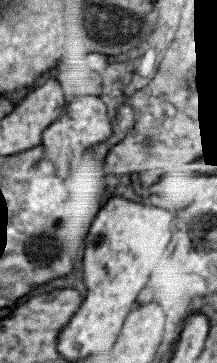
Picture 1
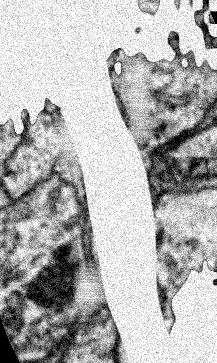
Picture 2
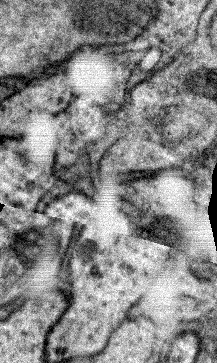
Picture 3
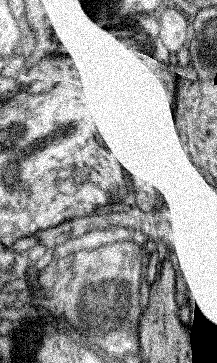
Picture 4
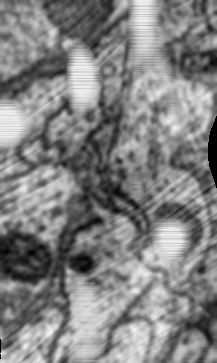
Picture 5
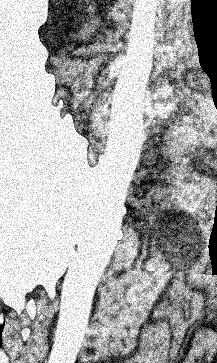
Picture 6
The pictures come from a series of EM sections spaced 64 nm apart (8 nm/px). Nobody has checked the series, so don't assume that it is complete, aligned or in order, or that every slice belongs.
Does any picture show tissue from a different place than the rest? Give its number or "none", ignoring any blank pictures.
4

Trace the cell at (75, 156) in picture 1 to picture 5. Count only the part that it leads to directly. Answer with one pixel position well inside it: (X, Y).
(83, 115)

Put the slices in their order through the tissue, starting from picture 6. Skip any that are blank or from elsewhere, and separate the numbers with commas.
6, 5, 3, 2, 1

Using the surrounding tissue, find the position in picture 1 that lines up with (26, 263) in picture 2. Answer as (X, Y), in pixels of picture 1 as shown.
(28, 215)

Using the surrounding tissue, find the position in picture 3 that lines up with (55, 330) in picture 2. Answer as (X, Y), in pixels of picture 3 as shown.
(17, 287)

